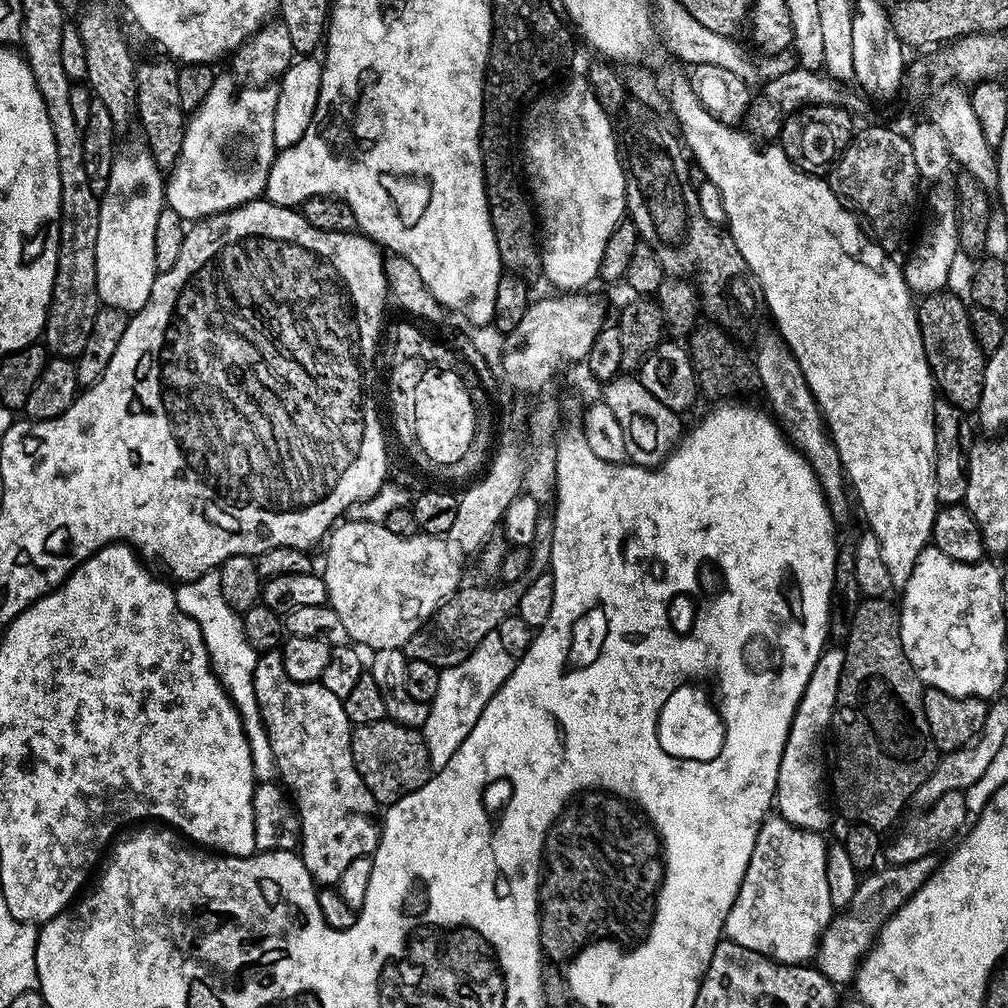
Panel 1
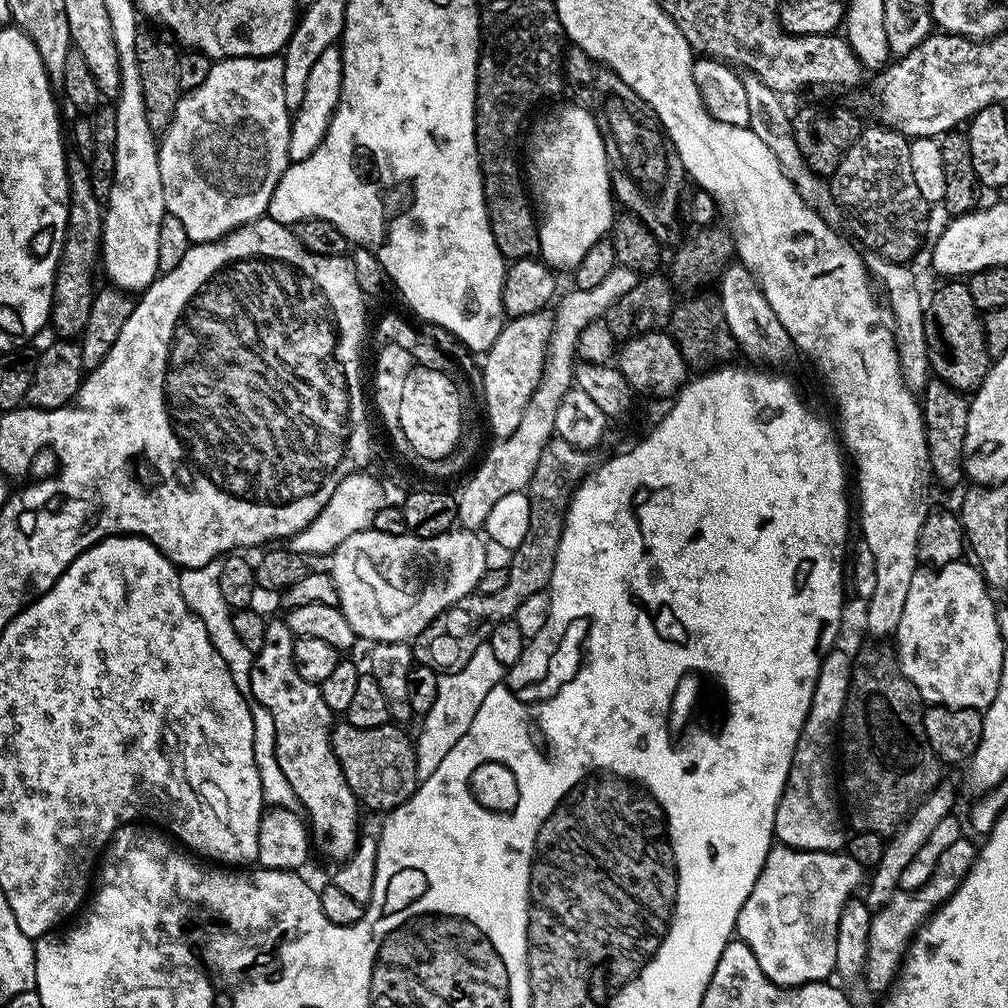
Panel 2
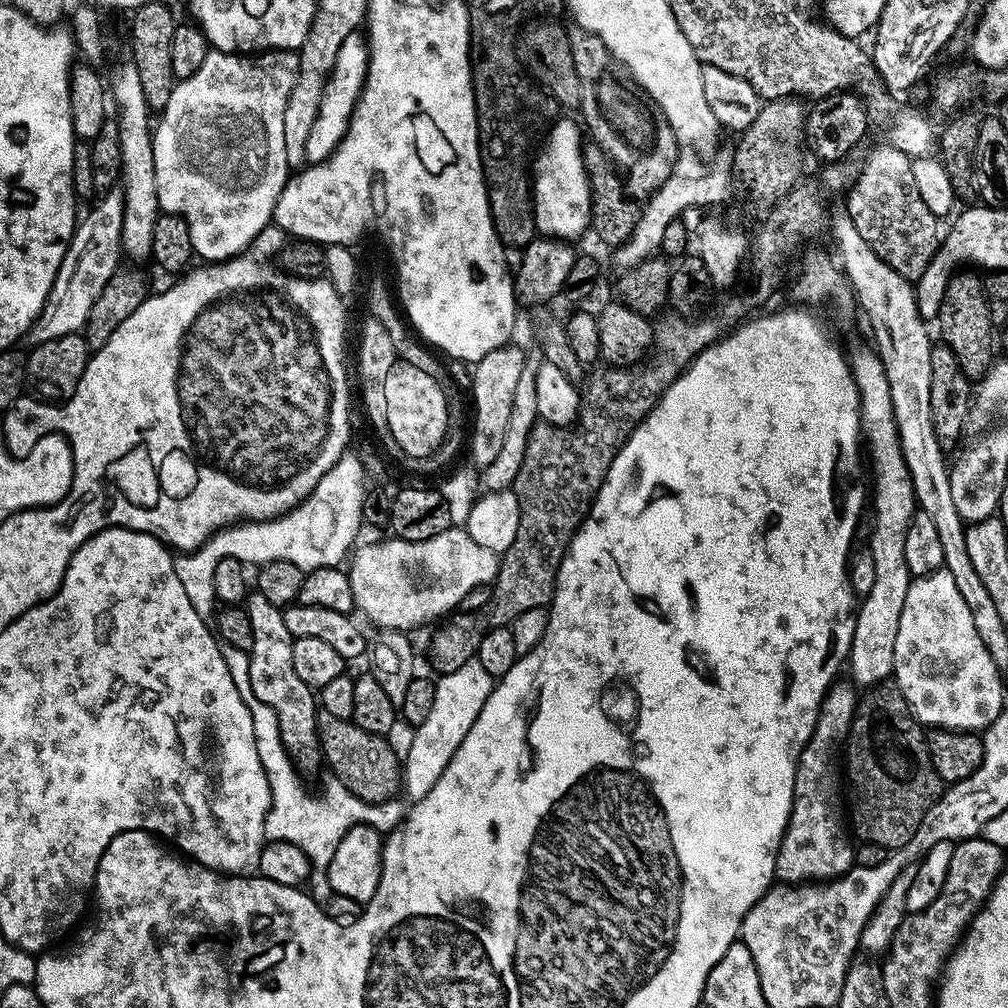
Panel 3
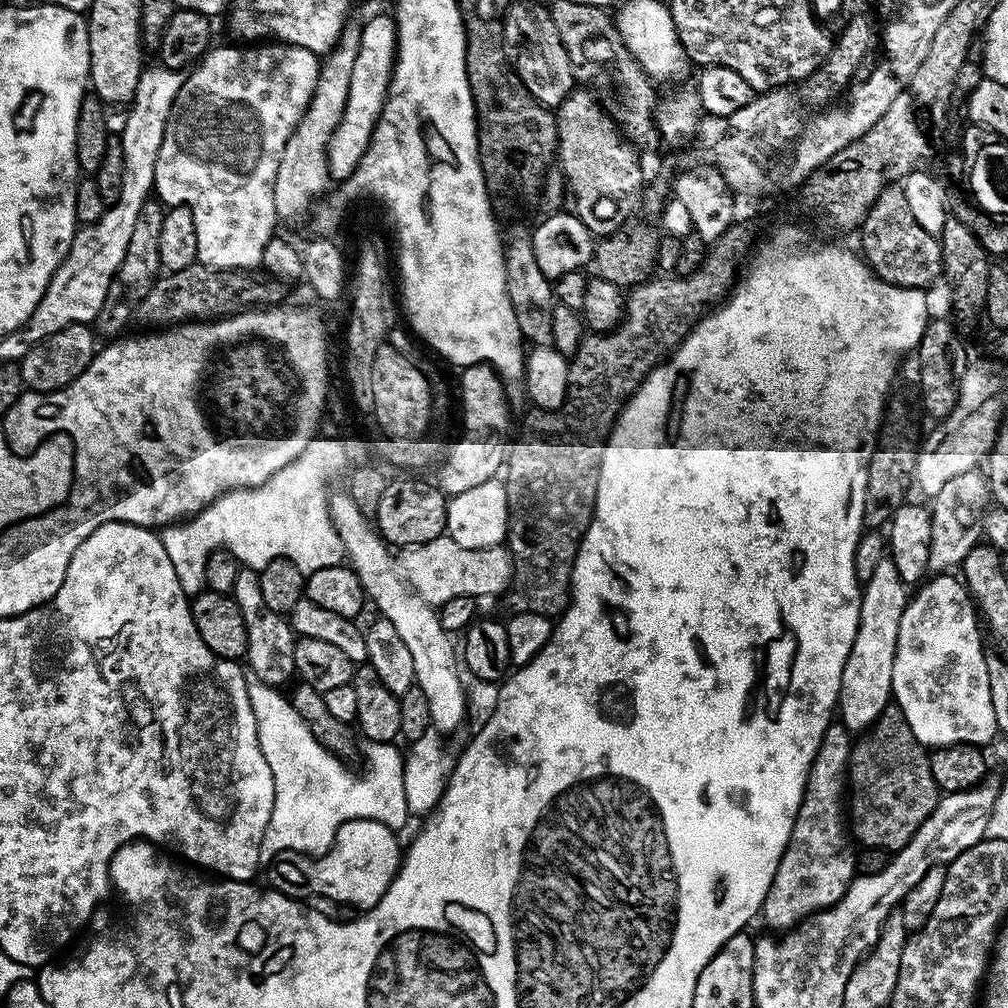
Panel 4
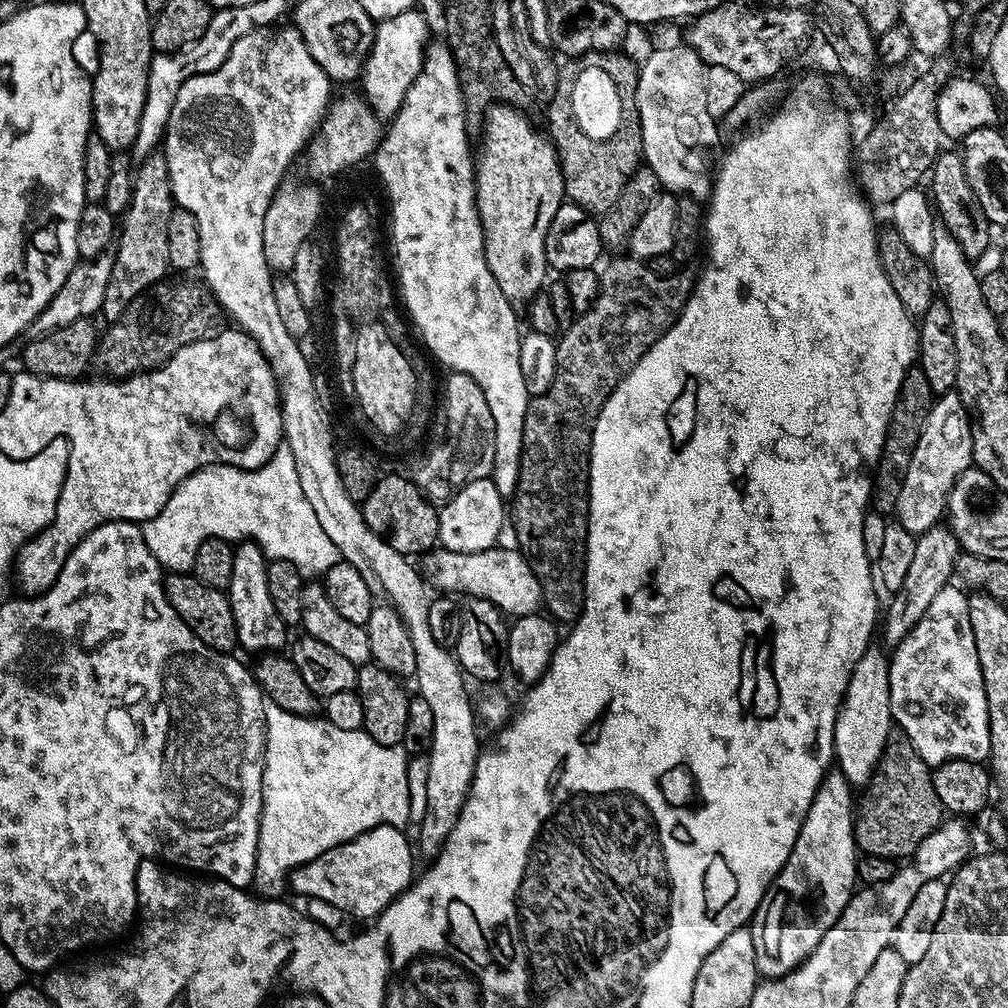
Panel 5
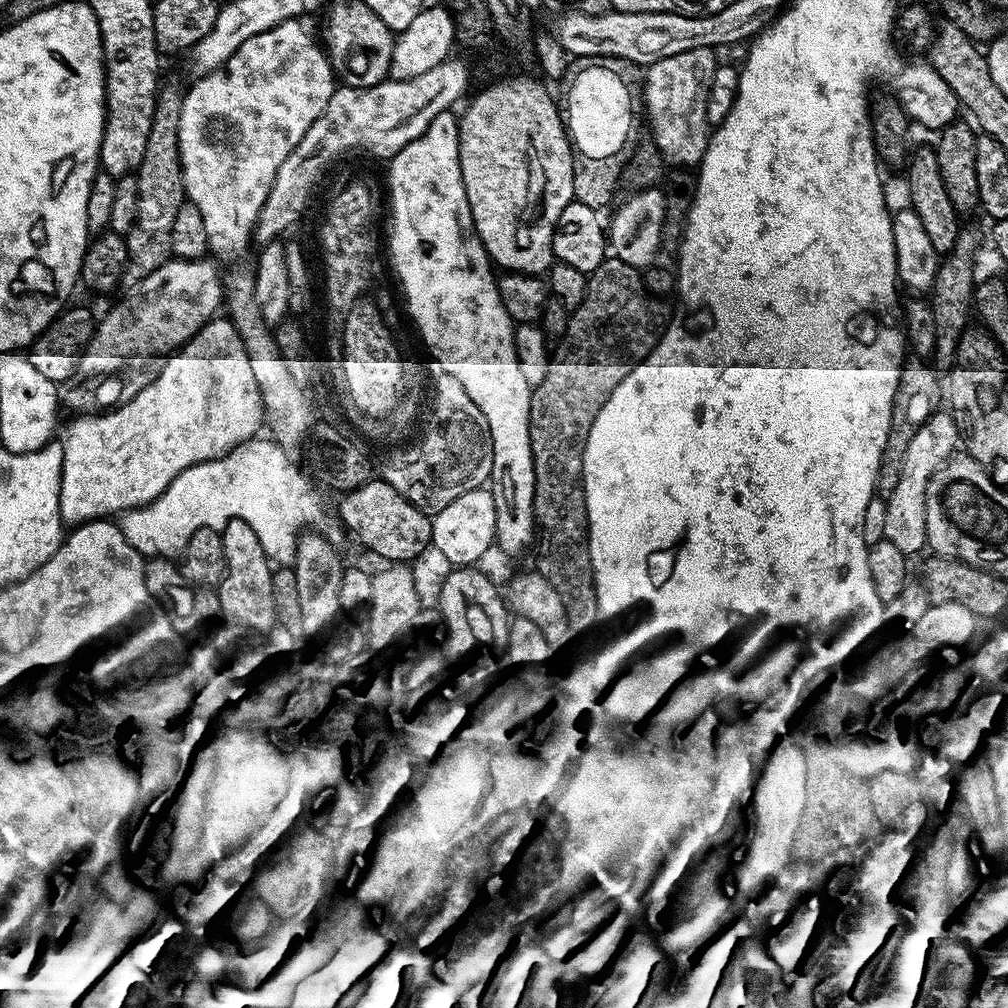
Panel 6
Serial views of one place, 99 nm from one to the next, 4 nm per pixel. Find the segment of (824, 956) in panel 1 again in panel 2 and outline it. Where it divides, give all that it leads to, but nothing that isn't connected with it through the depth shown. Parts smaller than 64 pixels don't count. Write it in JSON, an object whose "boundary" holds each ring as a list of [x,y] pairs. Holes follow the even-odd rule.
{"boundary":[[[962,838],[954,842],[954,846],[949,846],[938,858],[938,866],[934,866],[934,874],[916,892],[897,891],[888,903],[879,910],[873,911],[868,934],[868,962],[866,965],[866,976],[871,987],[880,990],[880,980],[888,976],[888,972],[896,972],[893,968],[888,968],[892,960],[896,960],[896,952],[900,952],[900,944],[909,944],[904,941],[904,936],[908,936],[908,928],[912,928],[912,920],[924,912],[924,908],[929,908],[935,912],[949,896],[955,892],[960,883],[964,881],[964,875],[968,872],[968,867],[972,865],[968,861],[968,852],[977,852],[978,848],[972,840]]]}

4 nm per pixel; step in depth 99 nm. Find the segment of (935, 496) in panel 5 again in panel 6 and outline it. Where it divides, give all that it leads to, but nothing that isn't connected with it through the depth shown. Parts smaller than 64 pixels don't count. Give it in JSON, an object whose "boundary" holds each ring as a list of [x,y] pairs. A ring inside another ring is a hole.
{"boundary":[[[947,411],[936,412],[924,425],[917,427],[910,438],[910,446],[906,446],[906,458],[902,458],[902,474],[898,474],[898,486],[886,496],[886,526],[884,539],[894,542],[898,550],[905,554],[925,551],[926,538],[926,490],[932,475],[957,451],[962,433]]]}

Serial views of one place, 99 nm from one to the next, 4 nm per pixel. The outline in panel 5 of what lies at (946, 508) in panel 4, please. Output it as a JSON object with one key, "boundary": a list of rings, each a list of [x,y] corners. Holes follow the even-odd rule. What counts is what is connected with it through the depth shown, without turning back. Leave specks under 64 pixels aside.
{"boundary":[[[937,526],[919,533],[916,545],[914,546],[914,558],[911,559],[910,568],[906,571],[906,578],[897,592],[891,593],[888,604],[888,613],[882,616],[882,632],[884,628],[884,640],[889,646],[901,644],[914,630],[914,626],[926,614],[926,609],[930,607],[930,602],[934,602],[934,597],[938,590],[949,587],[956,570],[956,558],[962,549],[952,533],[951,527]]]}

